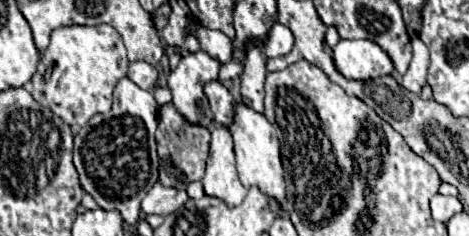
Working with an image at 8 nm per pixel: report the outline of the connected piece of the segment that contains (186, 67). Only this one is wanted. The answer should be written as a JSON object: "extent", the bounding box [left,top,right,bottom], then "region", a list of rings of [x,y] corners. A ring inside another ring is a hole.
{"extent":[169,50,219,128],"region":[[[203,50],[181,58],[179,66],[169,74],[169,90],[173,94],[173,106],[183,114],[185,120],[213,128],[213,112],[205,98],[205,82],[217,80],[219,62],[209,58]]]}

